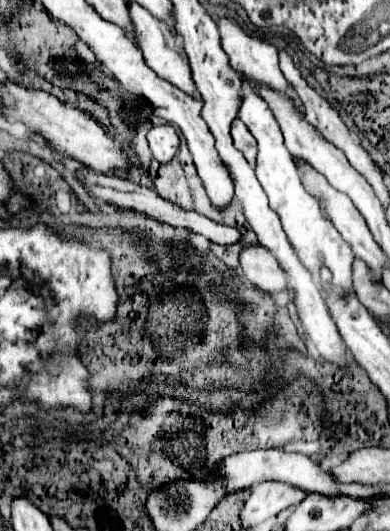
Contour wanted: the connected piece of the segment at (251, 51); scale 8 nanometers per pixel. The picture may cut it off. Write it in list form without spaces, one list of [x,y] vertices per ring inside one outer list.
[[[220,17],[220,19],[216,21],[216,25],[218,25],[220,37],[222,37],[222,49],[224,49],[224,53],[228,55],[230,65],[232,65],[234,69],[240,69],[240,73],[244,73],[246,77],[252,77],[252,81],[256,81],[256,83],[262,83],[262,85],[268,85],[268,87],[272,87],[272,89],[278,89],[278,91],[288,93],[288,95],[296,101],[296,105],[300,107],[300,111],[302,111],[300,99],[296,97],[294,89],[288,85],[288,81],[284,79],[284,75],[280,73],[276,47],[270,45],[270,43],[266,43],[266,41],[262,41],[262,39],[250,37],[250,35],[236,23],[236,19],[232,19],[232,17]]]

